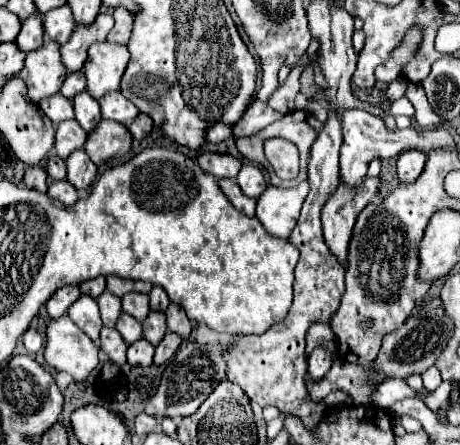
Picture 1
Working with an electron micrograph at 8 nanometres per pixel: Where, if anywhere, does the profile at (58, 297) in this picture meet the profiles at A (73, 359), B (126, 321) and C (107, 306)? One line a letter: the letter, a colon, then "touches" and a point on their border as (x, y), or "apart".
A: touches (58, 317)
B: apart
C: apart

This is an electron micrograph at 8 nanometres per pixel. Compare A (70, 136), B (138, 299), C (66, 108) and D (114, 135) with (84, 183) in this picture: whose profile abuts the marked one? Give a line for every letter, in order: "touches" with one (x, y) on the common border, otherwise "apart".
A: touches (74, 151)
B: apart
C: apart
D: touches (89, 158)

